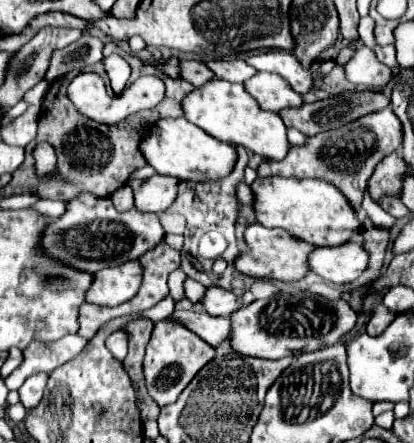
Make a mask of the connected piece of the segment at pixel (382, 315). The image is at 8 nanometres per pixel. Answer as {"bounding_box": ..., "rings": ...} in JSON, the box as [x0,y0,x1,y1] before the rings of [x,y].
{"bounding_box":[367,303,397,337],"rings":[[[381,303],[375,307],[375,311],[373,311],[373,317],[371,317],[371,321],[367,323],[367,333],[371,335],[371,337],[377,337],[377,335],[381,335],[383,331],[385,331],[385,327],[387,327],[387,323],[391,323],[391,319],[395,319],[395,315],[397,313],[393,313],[393,311],[387,311]]]}

